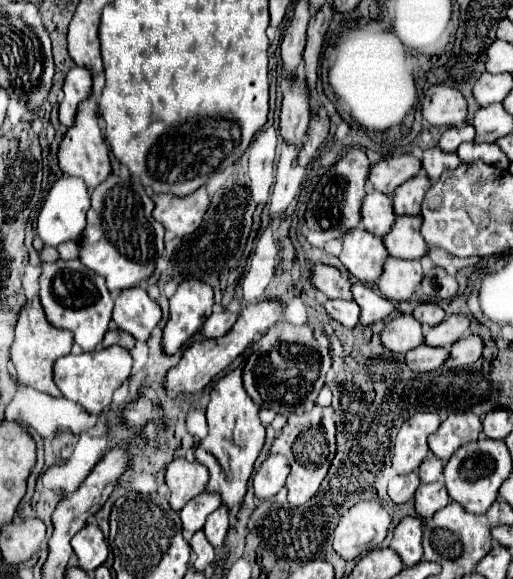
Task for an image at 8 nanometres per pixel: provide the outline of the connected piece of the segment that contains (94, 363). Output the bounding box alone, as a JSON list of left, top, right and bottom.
[53,346,133,416]

